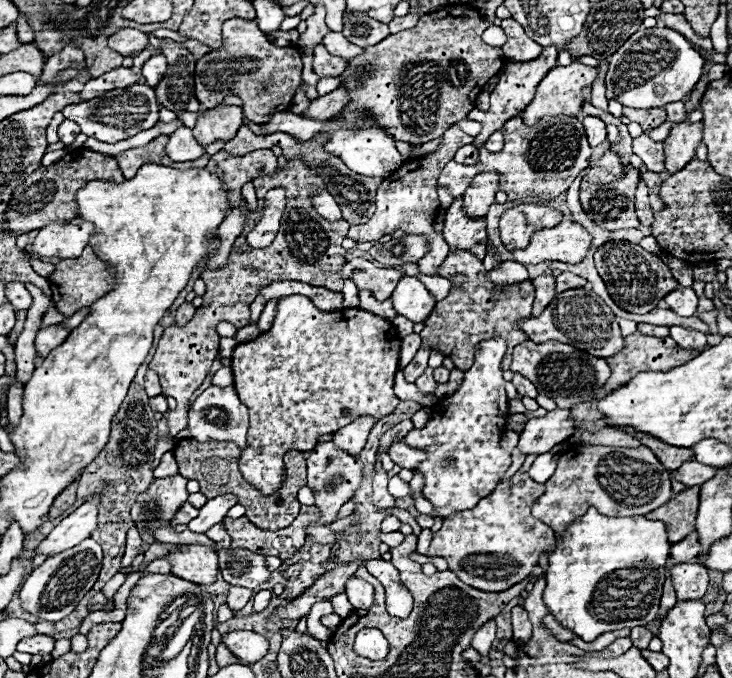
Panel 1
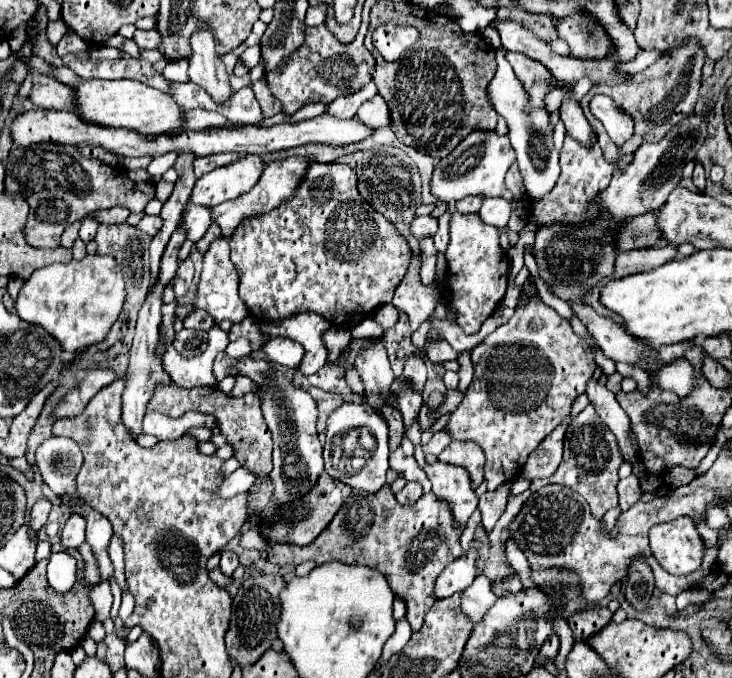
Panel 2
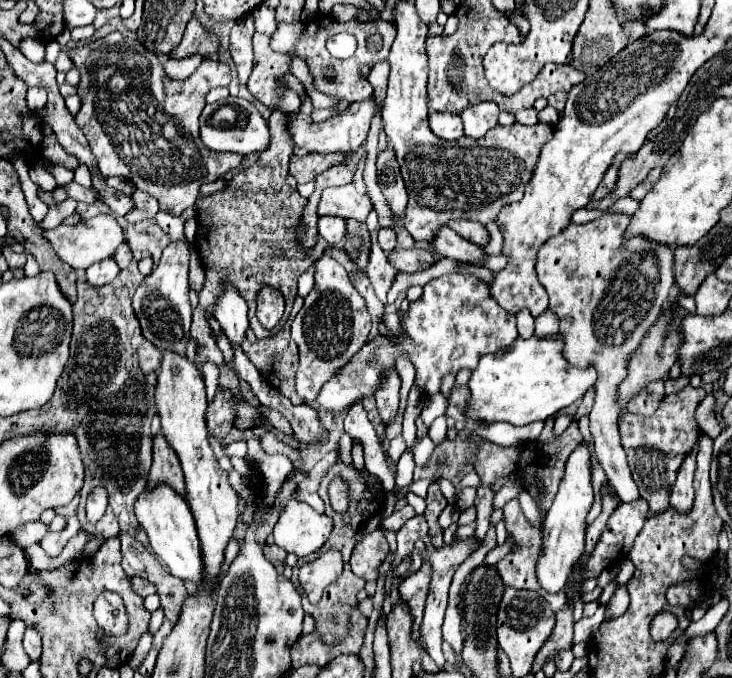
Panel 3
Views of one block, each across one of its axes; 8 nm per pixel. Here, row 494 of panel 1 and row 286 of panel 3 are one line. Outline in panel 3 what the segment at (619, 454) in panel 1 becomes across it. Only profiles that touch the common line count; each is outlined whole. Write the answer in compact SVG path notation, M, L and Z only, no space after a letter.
M602 214L588 224L570 224L564 232L544 242L538 250L536 274L550 298L550 310L560 320L564 336L564 356L576 368L596 368L596 398L590 416L596 460L616 488L622 502L638 500L638 488L632 482L626 454L618 432L616 392L626 376L628 356L640 346L644 332L658 320L664 302L670 296L672 250L644 238L624 238L630 216Z

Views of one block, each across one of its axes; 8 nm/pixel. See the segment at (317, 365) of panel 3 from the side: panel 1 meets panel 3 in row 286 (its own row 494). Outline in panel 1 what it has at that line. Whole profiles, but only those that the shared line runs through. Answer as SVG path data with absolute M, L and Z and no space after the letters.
M320 442L308 456L308 488L314 492L314 504L320 508L320 518L306 526L306 538L316 544L334 544L338 542L338 534L330 530L326 524L338 520L338 510L346 504L362 482L362 464L358 458L348 452L340 452L332 442Z

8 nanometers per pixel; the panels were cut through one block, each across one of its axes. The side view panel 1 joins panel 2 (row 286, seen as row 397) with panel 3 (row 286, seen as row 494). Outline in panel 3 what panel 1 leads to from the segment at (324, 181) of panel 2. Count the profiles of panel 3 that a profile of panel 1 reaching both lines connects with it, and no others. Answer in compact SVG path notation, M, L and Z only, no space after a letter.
M264 286L258 296L256 296L256 302L258 302L258 308L256 308L256 314L258 314L258 320L262 322L264 328L274 328L280 318L282 318L282 312L284 312L284 298L278 290L270 288L270 286Z

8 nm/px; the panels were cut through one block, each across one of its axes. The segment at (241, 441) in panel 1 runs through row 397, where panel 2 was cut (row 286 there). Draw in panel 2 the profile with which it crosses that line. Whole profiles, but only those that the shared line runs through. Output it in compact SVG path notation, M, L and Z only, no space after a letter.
M218 238L212 242L208 252L204 254L204 268L198 284L198 298L196 298L196 308L206 310L214 322L222 320L232 320L232 322L242 322L248 316L248 310L244 302L238 296L238 274L234 270L234 264L230 262L230 248L226 238Z

